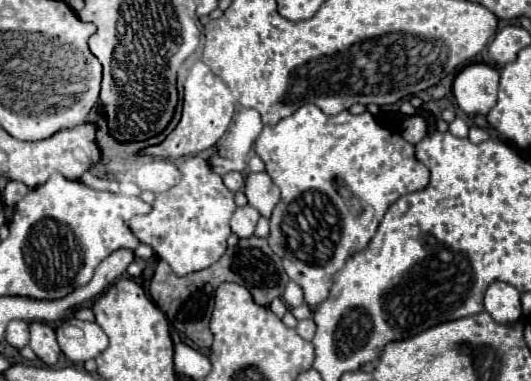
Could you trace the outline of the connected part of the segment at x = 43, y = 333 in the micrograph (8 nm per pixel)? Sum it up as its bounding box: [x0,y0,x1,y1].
[30,321,60,365]

